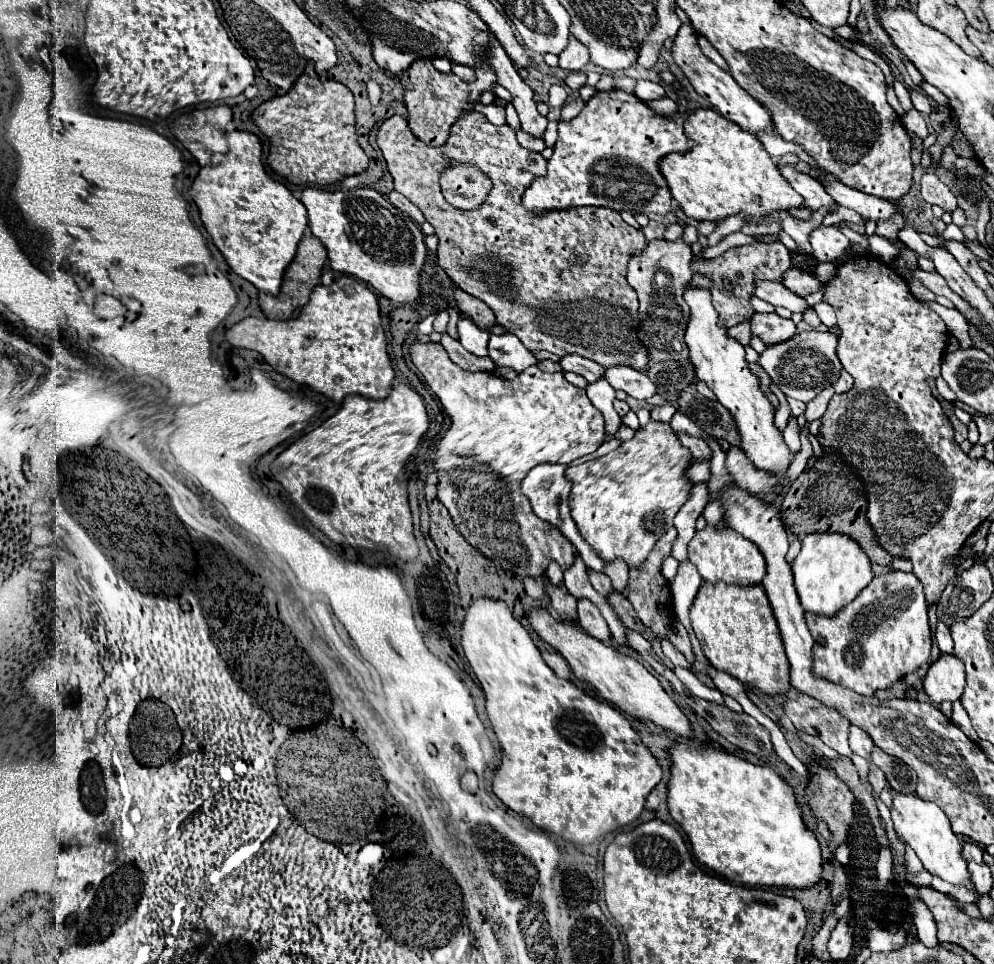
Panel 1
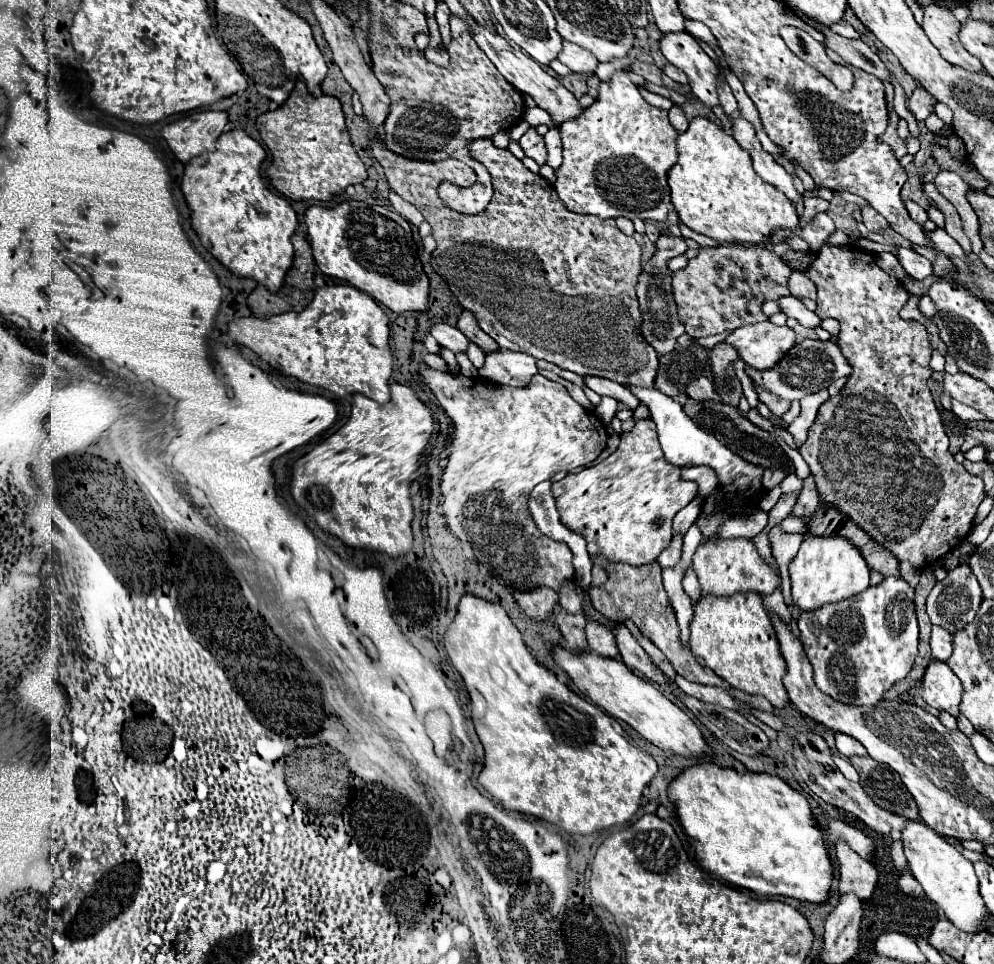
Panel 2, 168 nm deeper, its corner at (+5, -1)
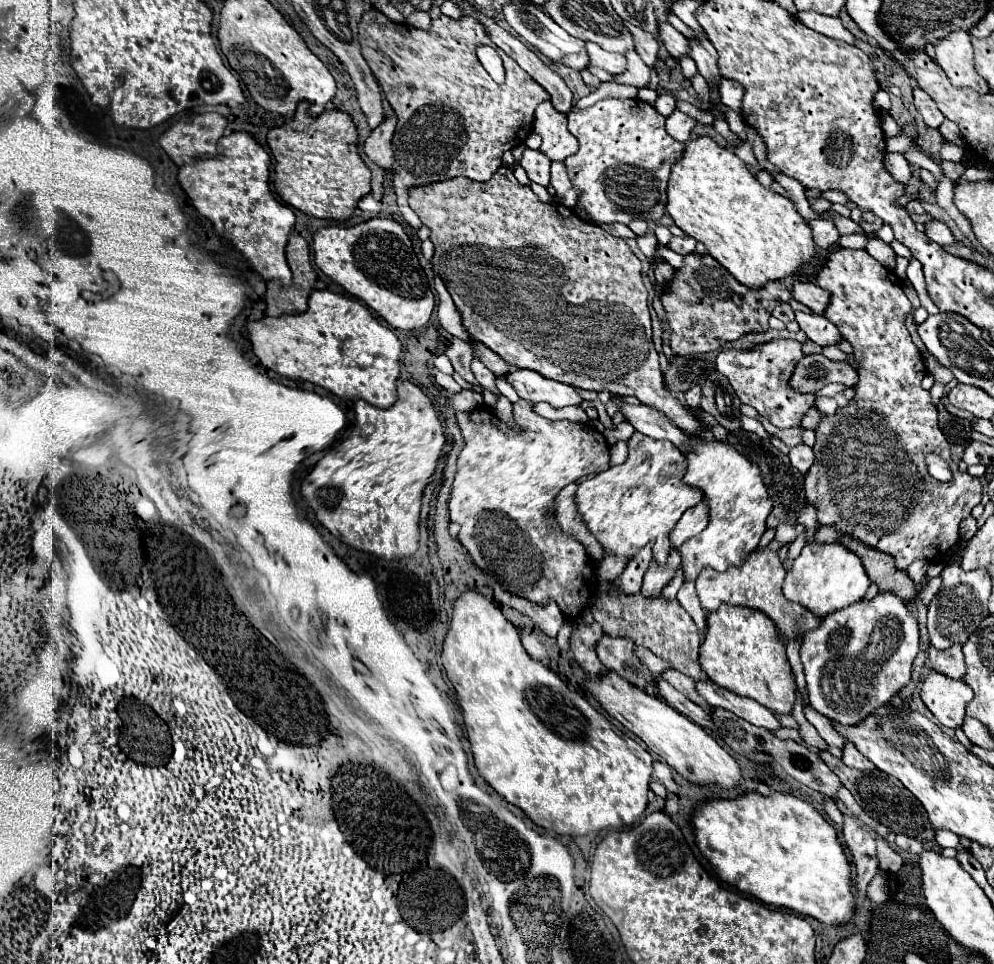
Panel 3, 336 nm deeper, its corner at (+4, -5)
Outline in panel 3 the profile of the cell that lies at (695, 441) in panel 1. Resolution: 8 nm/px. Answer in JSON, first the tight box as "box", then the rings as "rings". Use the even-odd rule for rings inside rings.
{"box":[669,502,707,548],"rings":[[[701,502],[699,506],[689,508],[681,516],[679,524],[671,530],[671,536],[669,536],[671,548],[679,548],[685,540],[689,540],[689,538],[697,536],[699,532],[703,532],[705,526],[707,526],[707,504]]]}

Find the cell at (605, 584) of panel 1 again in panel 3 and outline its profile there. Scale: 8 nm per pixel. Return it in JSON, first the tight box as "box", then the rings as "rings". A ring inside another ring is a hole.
{"box":[589,594,707,682],"rings":[[[641,594],[621,598],[621,596],[601,596],[589,602],[589,610],[605,630],[607,636],[631,638],[637,646],[649,648],[655,656],[669,660],[675,670],[691,676],[695,682],[707,680],[707,674],[699,666],[699,630],[695,622],[685,614],[685,608],[677,600],[665,598],[645,598]]]}

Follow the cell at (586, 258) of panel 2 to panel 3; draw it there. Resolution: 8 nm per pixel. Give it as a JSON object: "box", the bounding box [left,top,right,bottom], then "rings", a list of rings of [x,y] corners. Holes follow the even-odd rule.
{"box":[409,166,709,438],"rings":[[[501,166],[489,182],[471,182],[469,186],[459,186],[459,188],[433,188],[433,184],[413,188],[409,194],[409,206],[421,218],[421,222],[431,230],[429,240],[435,244],[435,254],[431,260],[433,272],[439,274],[441,280],[445,282],[457,310],[461,312],[463,326],[475,338],[475,342],[485,344],[487,348],[497,352],[505,362],[509,362],[517,368],[535,370],[535,372],[543,374],[545,378],[551,378],[551,380],[557,380],[557,382],[563,382],[563,384],[569,384],[575,388],[583,388],[583,390],[595,390],[595,392],[607,390],[611,394],[635,396],[641,404],[663,412],[679,430],[687,432],[689,436],[709,438],[709,434],[705,434],[707,430],[701,426],[697,414],[693,410],[685,408],[683,404],[679,404],[679,400],[663,386],[663,374],[659,370],[659,360],[657,360],[659,356],[657,356],[653,342],[651,342],[651,318],[649,318],[649,308],[647,308],[647,290],[641,280],[641,262],[637,260],[637,256],[631,252],[631,248],[625,244],[623,238],[615,238],[611,234],[605,234],[603,228],[583,222],[573,210],[569,210],[561,204],[557,206],[557,204],[539,202],[537,196],[531,192],[531,188],[519,186],[513,172],[509,172],[505,166]]]}

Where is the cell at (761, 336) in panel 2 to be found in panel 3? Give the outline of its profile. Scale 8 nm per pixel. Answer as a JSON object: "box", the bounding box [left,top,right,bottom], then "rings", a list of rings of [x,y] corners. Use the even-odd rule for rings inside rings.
{"box":[715,340,815,428],"rings":[[[771,340],[765,344],[759,344],[755,350],[743,352],[735,348],[723,348],[717,354],[715,368],[719,374],[723,374],[733,392],[739,396],[743,404],[753,406],[763,418],[767,418],[777,428],[791,428],[801,422],[805,412],[815,406],[815,394],[801,394],[789,386],[789,380],[793,376],[793,370],[797,362],[803,358],[801,344],[795,340]]]}

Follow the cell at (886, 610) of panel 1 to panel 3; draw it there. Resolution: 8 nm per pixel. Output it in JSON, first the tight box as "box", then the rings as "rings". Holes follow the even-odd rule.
{"box":[801,594,919,726],"rings":[[[877,594],[873,600],[855,602],[821,620],[821,626],[809,632],[801,644],[801,662],[807,678],[809,704],[819,714],[843,726],[863,722],[879,706],[887,704],[911,680],[911,664],[919,652],[919,628],[913,612],[895,594]]]}

